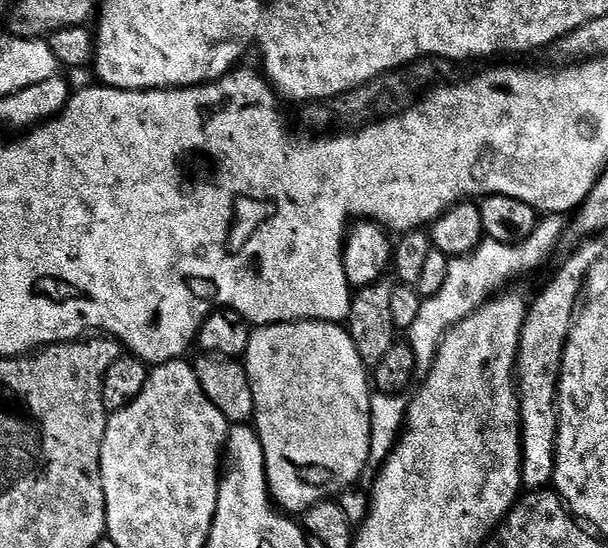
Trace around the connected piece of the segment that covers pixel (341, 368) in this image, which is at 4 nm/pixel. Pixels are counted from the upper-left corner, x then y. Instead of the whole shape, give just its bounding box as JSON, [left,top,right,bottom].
[246,320,373,514]

